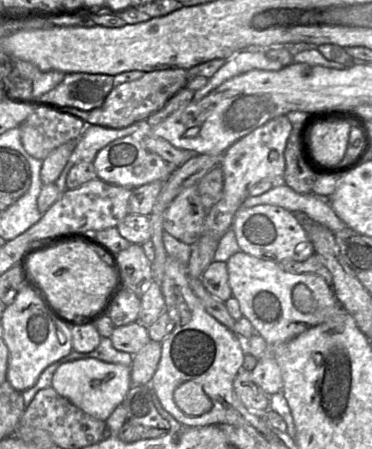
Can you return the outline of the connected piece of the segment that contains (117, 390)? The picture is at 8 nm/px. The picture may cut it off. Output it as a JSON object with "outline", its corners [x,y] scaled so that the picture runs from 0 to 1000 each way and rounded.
{"outline":[[[234,797],[161,813],[142,833],[137,864],[226,920],[285,938],[309,909],[331,898],[352,857],[349,817]]]}

